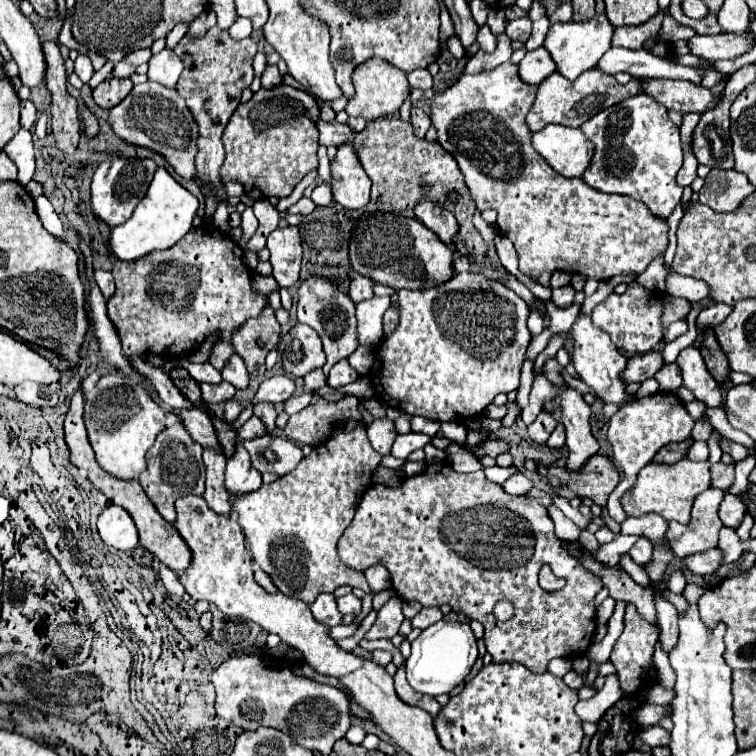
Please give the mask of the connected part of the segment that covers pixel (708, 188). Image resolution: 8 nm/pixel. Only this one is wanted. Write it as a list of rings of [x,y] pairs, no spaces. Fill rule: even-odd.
[[[711,169],[705,177],[705,185],[699,191],[699,201],[703,205],[709,205],[715,211],[733,211],[739,207],[739,203],[753,193],[755,187],[747,181],[747,177],[735,169],[721,171]]]

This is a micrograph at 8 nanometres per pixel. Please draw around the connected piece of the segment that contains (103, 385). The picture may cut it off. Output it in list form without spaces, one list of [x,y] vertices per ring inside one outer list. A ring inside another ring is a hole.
[[[119,373],[105,375],[97,381],[85,403],[83,419],[99,467],[123,481],[137,479],[145,471],[145,455],[155,443],[155,437],[165,429],[165,409],[139,383]]]

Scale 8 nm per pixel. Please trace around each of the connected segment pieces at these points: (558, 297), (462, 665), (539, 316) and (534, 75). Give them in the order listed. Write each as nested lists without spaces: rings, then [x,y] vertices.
[[[567,285],[567,287],[553,289],[553,299],[551,299],[551,301],[553,301],[557,307],[565,309],[565,307],[569,307],[569,305],[573,303],[573,297],[575,297],[575,289],[573,289],[571,285]]]
[[[437,621],[435,625],[421,631],[421,635],[411,643],[411,655],[405,663],[409,685],[423,695],[443,695],[465,681],[473,663],[477,661],[477,643],[469,623],[459,621]]]
[[[535,307],[535,309],[529,313],[529,331],[531,331],[531,335],[535,337],[535,335],[539,335],[543,329],[545,329],[545,325],[543,325],[543,313],[537,311],[537,307]]]
[[[545,47],[529,51],[525,59],[519,63],[519,73],[521,73],[521,79],[525,79],[525,83],[539,85],[541,79],[545,79],[555,71],[557,67],[553,65],[553,59],[549,57],[549,51],[545,51]]]

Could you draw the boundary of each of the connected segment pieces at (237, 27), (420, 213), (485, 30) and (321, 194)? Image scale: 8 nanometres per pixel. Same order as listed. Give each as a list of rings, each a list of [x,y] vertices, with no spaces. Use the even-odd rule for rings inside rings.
[[[237,17],[235,23],[229,27],[229,35],[231,35],[231,39],[235,39],[235,41],[249,37],[251,31],[253,31],[253,27],[251,27],[249,19],[243,19],[243,17]]]
[[[421,201],[415,207],[415,215],[417,219],[421,219],[421,223],[427,229],[437,233],[437,237],[443,243],[447,243],[449,247],[455,245],[455,239],[459,235],[459,225],[457,225],[457,219],[447,209],[441,209],[431,201]]]
[[[485,24],[480,28],[477,35],[477,42],[479,43],[480,50],[485,53],[492,53],[496,48],[496,37],[491,32],[488,25]]]
[[[321,183],[313,189],[311,193],[311,199],[317,203],[317,205],[331,205],[333,201],[333,195],[331,195],[331,185],[329,183]]]

